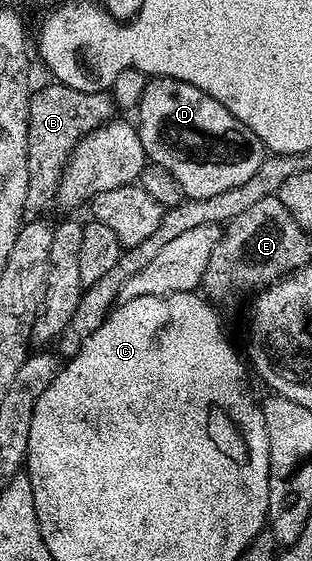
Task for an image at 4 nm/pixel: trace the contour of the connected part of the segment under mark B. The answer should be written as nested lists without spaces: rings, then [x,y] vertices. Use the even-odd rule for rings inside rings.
[[[52,84],[42,90],[34,89],[29,100],[29,123],[27,124],[27,144],[29,145],[29,173],[42,174],[55,184],[61,179],[61,170],[69,153],[84,134],[90,134],[102,124],[114,121],[115,102],[101,88],[76,90],[70,86]]]

